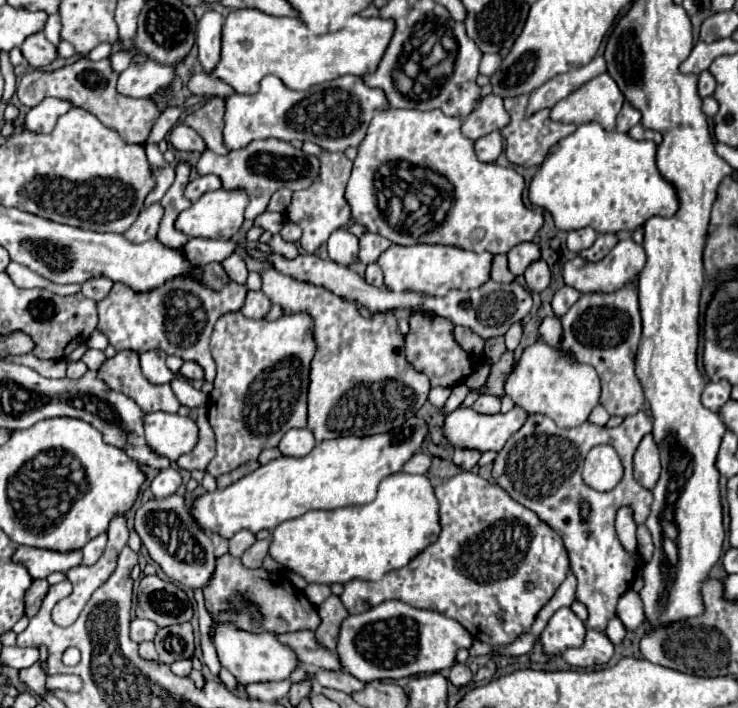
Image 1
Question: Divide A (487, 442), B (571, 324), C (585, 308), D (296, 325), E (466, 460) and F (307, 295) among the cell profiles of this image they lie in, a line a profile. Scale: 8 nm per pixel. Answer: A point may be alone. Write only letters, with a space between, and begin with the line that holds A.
A
B C
D
E
F

